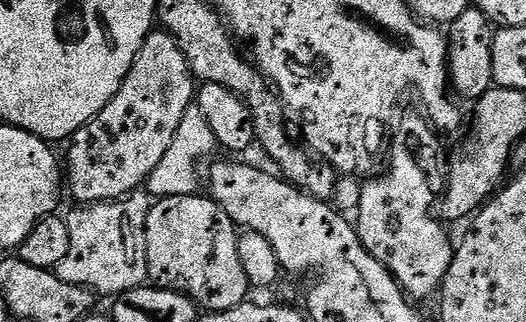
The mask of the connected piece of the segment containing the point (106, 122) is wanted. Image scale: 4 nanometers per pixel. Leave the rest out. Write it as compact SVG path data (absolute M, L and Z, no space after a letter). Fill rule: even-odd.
M162 28L153 29L114 100L72 135L68 162L66 158L67 193L69 190L80 204L118 202L137 193L166 156L174 132L178 132L178 124L182 124L182 116L186 116L197 93L197 79L192 77L174 36Z

